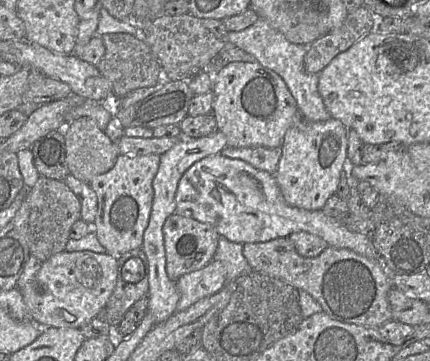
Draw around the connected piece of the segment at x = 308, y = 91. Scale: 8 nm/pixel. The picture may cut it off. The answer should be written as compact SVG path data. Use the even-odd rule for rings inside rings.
M258 18L250 27L242 31L229 32L227 40L253 55L260 65L274 71L283 79L305 120L323 122L331 118L318 92L319 74L309 73L304 67L307 46L289 42L280 31L263 18Z

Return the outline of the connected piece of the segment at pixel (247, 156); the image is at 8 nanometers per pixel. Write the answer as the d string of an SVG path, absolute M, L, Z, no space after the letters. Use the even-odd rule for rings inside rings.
M225 147L222 149L221 154L225 157L243 160L259 170L274 175L278 167L282 149L281 147Z

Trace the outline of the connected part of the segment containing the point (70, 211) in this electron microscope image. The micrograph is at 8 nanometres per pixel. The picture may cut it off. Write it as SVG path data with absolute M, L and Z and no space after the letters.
M41 175L35 186L27 189L25 199L29 204L27 225L29 251L41 262L45 262L55 254L65 251L71 228L81 219L81 203L63 180L50 179Z

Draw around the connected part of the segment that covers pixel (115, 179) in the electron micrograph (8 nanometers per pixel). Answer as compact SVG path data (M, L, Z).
M120 154L111 170L91 180L90 186L97 195L98 209L95 222L89 224L89 231L96 234L107 253L120 256L142 247L152 209L153 179L159 164L159 155Z

